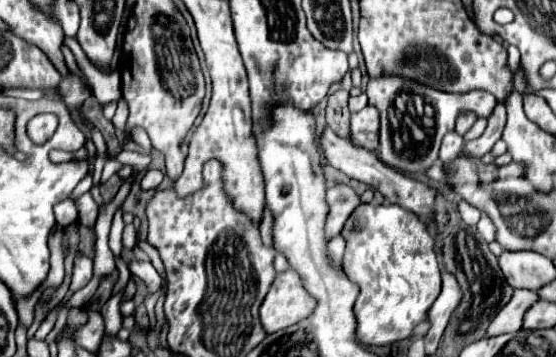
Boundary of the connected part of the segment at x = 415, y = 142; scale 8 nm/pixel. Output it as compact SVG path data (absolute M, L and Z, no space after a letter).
M380 74L378 78L370 78L366 96L368 104L380 112L380 160L410 174L424 174L434 166L440 142L450 130L454 130L456 118L460 114L474 112L476 116L488 118L496 104L496 98L484 90L448 94L398 74Z

